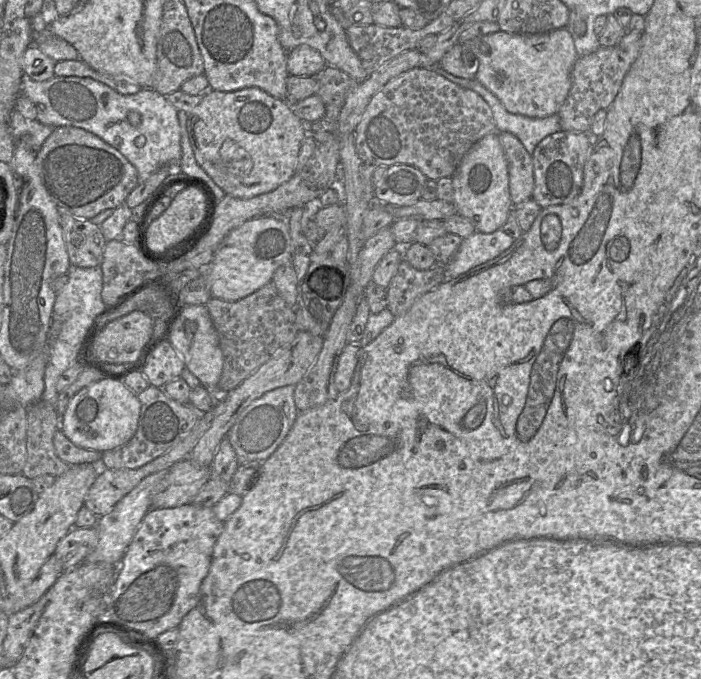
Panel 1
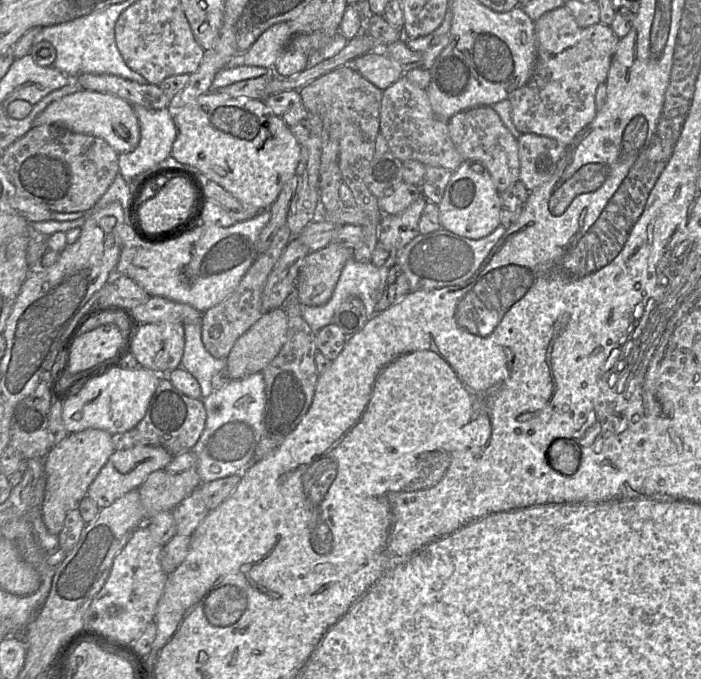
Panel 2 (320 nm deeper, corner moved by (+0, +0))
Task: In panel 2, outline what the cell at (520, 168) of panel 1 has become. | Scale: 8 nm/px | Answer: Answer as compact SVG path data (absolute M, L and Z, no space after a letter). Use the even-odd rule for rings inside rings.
M477 106L454 114L448 121L448 129L463 160L480 162L483 166L474 166L474 171L481 172L486 168L500 194L520 180L518 141L492 106Z

